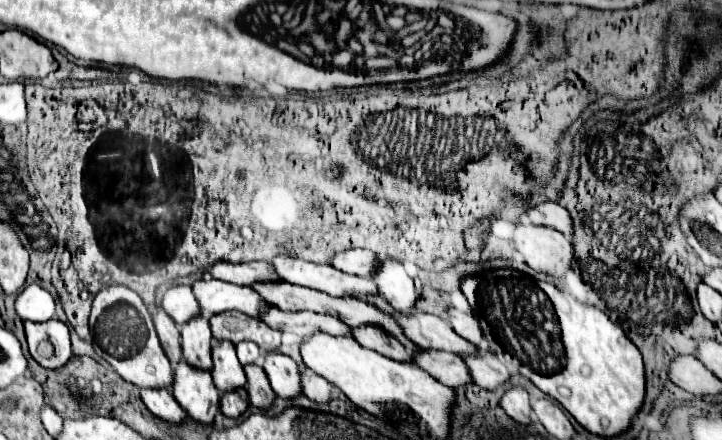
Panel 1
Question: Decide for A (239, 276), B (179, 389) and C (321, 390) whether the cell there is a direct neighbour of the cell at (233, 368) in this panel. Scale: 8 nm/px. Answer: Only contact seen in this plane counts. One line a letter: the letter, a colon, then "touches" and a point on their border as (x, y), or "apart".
A: apart
B: touches (213, 382)
C: apart

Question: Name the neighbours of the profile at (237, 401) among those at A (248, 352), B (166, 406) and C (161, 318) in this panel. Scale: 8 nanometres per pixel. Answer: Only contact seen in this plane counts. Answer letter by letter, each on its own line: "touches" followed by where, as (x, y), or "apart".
A: apart
B: apart
C: apart

